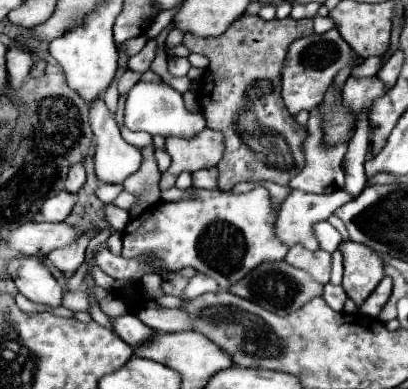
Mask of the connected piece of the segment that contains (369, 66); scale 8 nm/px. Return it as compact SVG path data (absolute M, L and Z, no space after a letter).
M367 57L363 65L351 69L349 77L371 77L381 69L381 57Z

